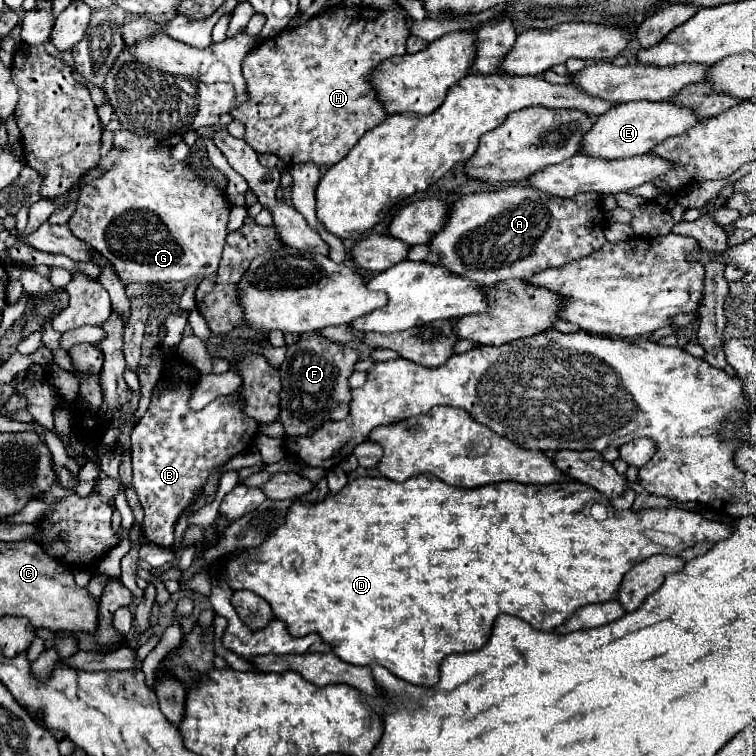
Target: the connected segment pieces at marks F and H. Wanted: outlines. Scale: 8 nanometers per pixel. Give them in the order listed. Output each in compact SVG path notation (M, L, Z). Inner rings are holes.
M313 332L303 334L295 344L287 346L287 356L281 364L281 414L279 422L285 426L287 436L311 436L327 420L343 420L349 412L351 388L349 376L359 362L359 352L335 344L325 336Z
M329 6L307 22L287 28L271 40L263 40L247 52L243 58L243 78L251 98L231 114L245 124L245 140L255 152L275 154L295 164L311 160L319 166L331 166L339 162L365 132L385 120L387 112L371 86L371 76L385 60L406 53L409 36L405 18L397 12L381 12L369 6Z

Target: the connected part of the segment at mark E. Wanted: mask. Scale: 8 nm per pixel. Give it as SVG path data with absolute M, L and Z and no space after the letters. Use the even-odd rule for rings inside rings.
M639 100L631 104L619 104L611 108L611 112L601 114L593 128L587 132L583 140L583 150L589 156L597 158L627 158L635 154L647 154L655 148L655 144L661 144L663 140L671 136L681 136L687 132L687 128L693 128L699 124L699 116L691 112L691 108L683 108L681 104L671 104L671 102L651 102L651 100Z

